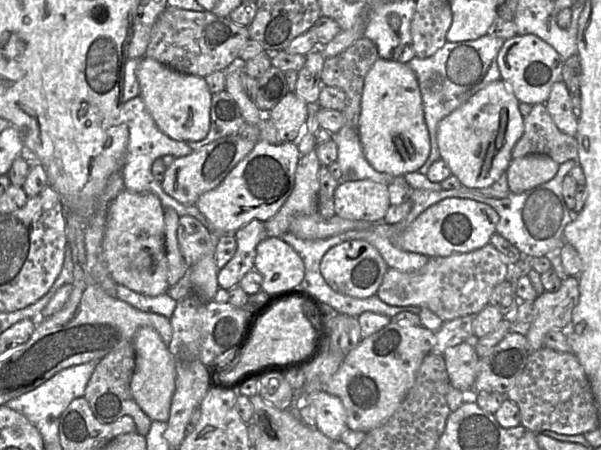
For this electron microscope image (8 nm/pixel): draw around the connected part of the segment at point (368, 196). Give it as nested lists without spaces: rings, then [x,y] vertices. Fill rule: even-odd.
[[[369,179],[340,182],[334,191],[335,215],[353,221],[382,222],[391,205],[387,186]]]

